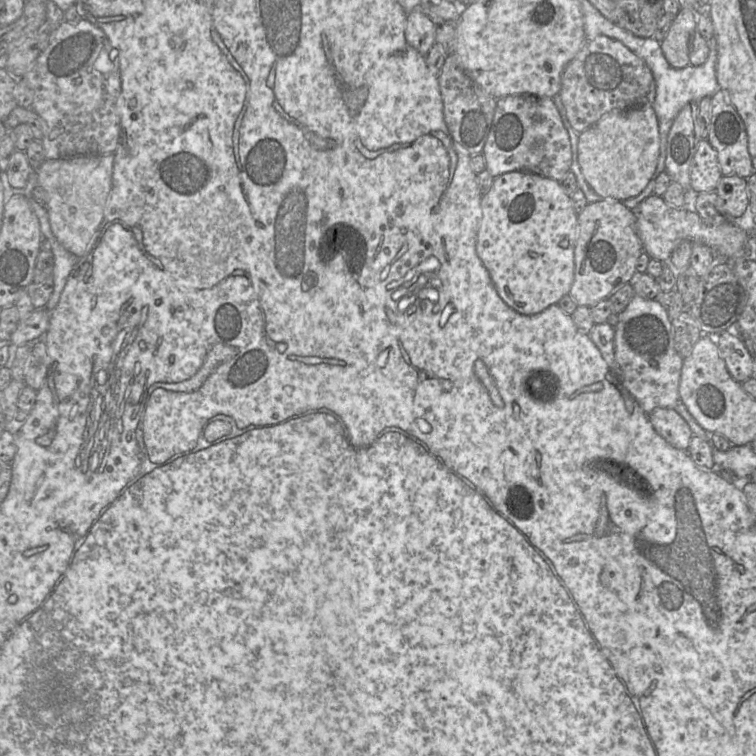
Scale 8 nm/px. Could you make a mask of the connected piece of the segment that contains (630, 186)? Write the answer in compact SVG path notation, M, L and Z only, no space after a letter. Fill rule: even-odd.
M652 105L613 110L579 134L578 162L588 185L609 202L640 194L653 176L659 158L659 126Z

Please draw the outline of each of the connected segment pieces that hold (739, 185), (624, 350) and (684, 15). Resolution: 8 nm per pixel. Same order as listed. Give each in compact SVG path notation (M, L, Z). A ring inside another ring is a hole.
M736 175L722 176L715 189L715 206L726 216L740 217L749 205L747 180Z
M634 294L631 301L618 316L615 326L615 362L612 375L623 389L645 412L659 407L675 408L680 400L679 383L683 359L674 346L674 332L667 310L655 299Z
M681 9L661 42L661 50L671 67L682 69L690 64L690 41L696 29L696 11Z

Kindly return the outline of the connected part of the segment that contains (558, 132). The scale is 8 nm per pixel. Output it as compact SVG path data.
M532 94L497 99L491 130L482 154L486 170L493 178L507 172L521 171L561 182L572 164L570 138L552 98Z

